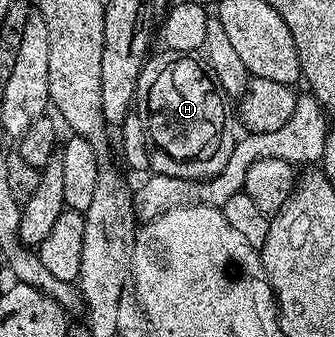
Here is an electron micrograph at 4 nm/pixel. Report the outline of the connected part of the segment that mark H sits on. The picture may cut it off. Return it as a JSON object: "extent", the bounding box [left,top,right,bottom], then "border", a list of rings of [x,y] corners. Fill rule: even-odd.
{"extent":[138,51,230,180],"border":[[[183,51],[161,52],[145,59],[138,77],[138,88],[148,87],[146,122],[151,170],[166,177],[212,180],[226,165],[230,150],[227,142],[216,143],[224,131],[225,96],[218,90],[212,68],[203,58]]]}

